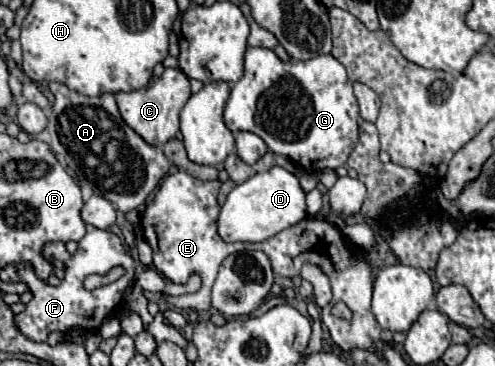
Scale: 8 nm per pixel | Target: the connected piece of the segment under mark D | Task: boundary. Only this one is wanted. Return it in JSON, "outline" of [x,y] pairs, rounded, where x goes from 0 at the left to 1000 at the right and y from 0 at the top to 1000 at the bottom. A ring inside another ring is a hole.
{"outline":[[[552,454],[539,470],[523,470],[475,508],[455,557],[446,563],[446,585],[438,601],[442,645],[455,661],[531,661],[568,628],[600,612],[620,590],[616,525],[596,475],[568,454]]]}

